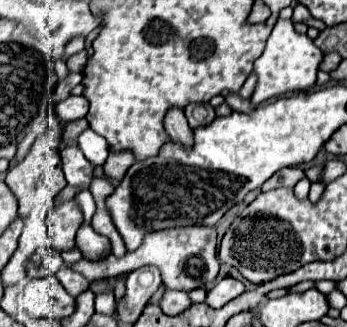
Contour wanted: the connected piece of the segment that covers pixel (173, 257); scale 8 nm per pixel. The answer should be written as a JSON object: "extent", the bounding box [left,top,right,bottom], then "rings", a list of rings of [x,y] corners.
{"extent":[73,226,219,290],"rings":[[[209,226],[171,228],[171,230],[147,234],[143,244],[135,252],[125,254],[123,258],[115,258],[113,254],[111,254],[111,258],[105,258],[101,262],[89,262],[83,258],[81,262],[77,262],[73,266],[73,270],[83,274],[89,282],[95,282],[101,278],[113,278],[113,276],[119,276],[123,272],[131,272],[135,268],[153,264],[159,268],[163,284],[167,288],[193,290],[193,288],[205,286],[207,282],[213,282],[219,274],[219,260],[217,260],[217,252],[215,252],[215,242],[217,242],[217,232],[215,232],[215,228],[209,228]]]}

